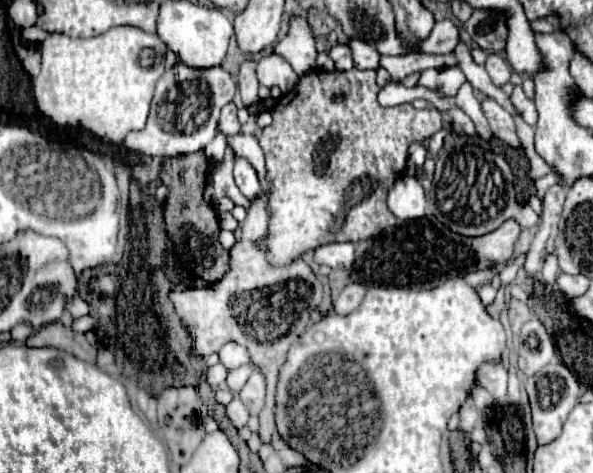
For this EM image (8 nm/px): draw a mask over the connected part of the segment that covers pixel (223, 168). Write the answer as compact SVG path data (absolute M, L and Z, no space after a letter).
M228 146L225 151L224 160L214 165L212 179L210 179L208 187L206 187L206 199L208 199L210 203L214 203L214 201L218 201L218 199L222 199L222 197L230 197L236 205L248 209L252 203L250 203L246 197L242 197L242 193L238 191L238 187L236 187L236 183L234 183L233 168L234 152Z

